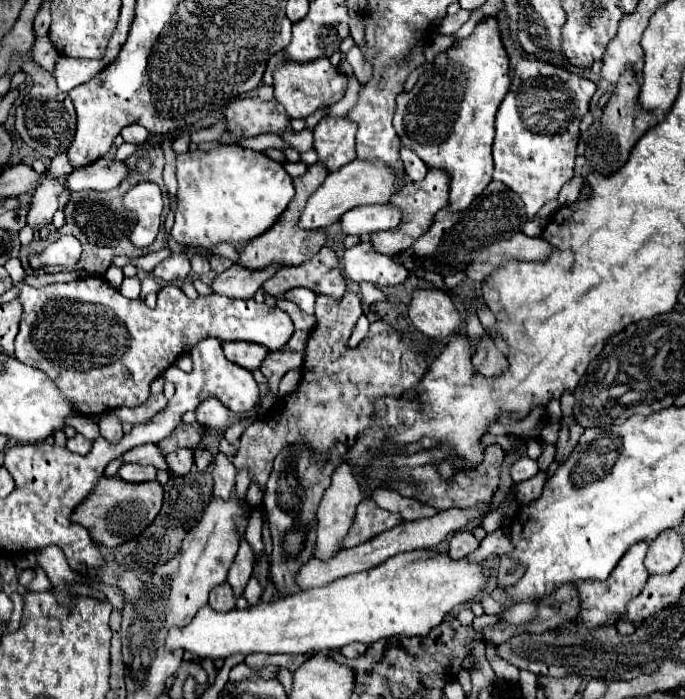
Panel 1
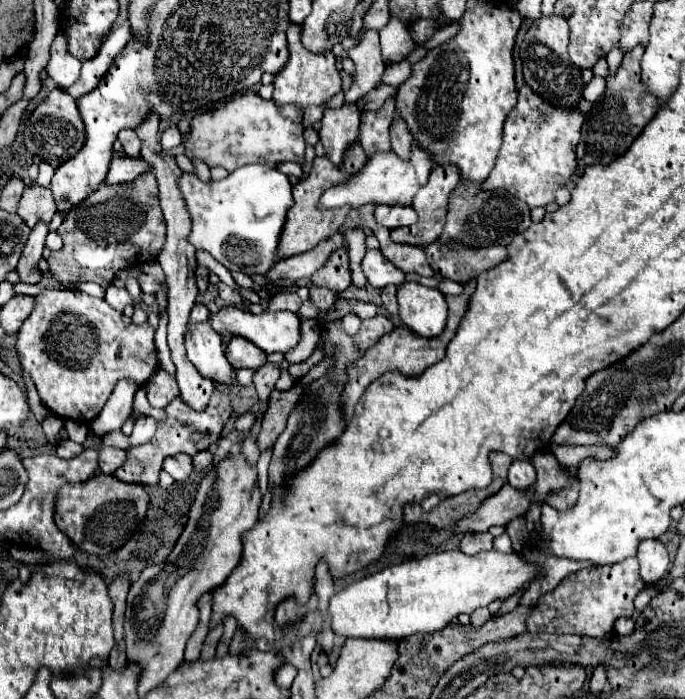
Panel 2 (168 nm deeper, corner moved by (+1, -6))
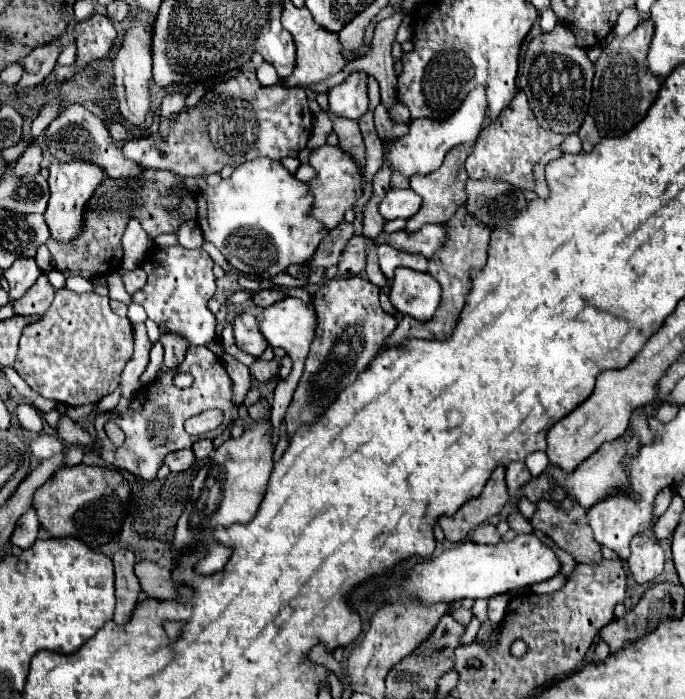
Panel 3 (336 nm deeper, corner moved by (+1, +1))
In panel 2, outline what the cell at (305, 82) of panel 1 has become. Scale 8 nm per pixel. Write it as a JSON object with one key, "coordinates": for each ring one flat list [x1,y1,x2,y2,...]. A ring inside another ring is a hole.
{"coordinates":[[289,24,287,28,287,42,289,42,289,62,285,68,275,76,275,92,273,100,277,104,299,104,301,108,307,108,311,104,323,106,327,104,337,92,341,92,341,76,335,66,335,56,333,52,309,52,305,50,301,42,301,26,299,24]]}

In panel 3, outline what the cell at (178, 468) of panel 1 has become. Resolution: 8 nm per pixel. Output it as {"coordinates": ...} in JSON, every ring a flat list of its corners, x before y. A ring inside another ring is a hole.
{"coordinates":[[183,449,183,451,173,451,165,457,163,461,171,473,181,473,181,471,187,471,193,463,195,463,195,455,191,449]]}

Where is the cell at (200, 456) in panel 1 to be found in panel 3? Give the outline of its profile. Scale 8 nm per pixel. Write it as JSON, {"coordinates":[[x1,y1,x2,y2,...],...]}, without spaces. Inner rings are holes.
{"coordinates":[[199,439,193,443,193,453,197,459,205,459,213,451,213,441,211,439]]}

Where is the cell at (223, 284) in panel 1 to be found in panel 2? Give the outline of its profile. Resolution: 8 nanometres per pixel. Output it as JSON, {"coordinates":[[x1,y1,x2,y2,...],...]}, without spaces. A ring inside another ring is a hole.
{"coordinates":[[337,232,337,234,329,236,327,240,323,240,321,244,317,244,317,248,313,248,305,254,297,254,297,256,289,256,289,258,281,260,267,274,267,278,271,280,271,284,277,284,277,286,295,284,299,278,311,276,313,272,317,272,327,262,327,258,341,246,343,246,343,234]]}

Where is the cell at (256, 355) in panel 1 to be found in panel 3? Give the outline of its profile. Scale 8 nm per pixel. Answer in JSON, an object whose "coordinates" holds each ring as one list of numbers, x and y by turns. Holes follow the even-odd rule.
{"coordinates":[[241,313,233,319,233,331,235,331,235,343,243,353,249,353,253,357,261,357,267,349,267,341,259,331,259,321,249,315]]}

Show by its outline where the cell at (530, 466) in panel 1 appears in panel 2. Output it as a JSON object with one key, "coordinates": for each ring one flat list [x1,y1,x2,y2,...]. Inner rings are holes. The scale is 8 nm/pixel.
{"coordinates":[[515,460,509,468,509,486,517,488,517,490,523,490,523,488,529,488,533,482,535,482,535,468,531,462,525,462,525,460]]}

